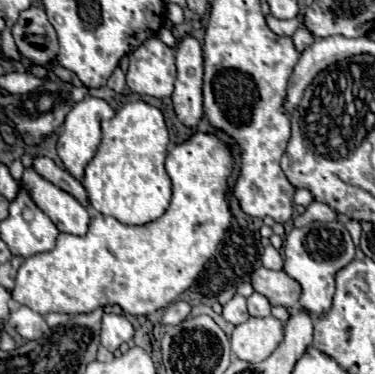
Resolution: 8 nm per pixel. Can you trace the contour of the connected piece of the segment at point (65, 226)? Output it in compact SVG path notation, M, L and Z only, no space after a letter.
M25 168L21 184L25 184L35 204L55 222L61 232L75 236L87 234L91 214L77 198L41 178L33 168Z

